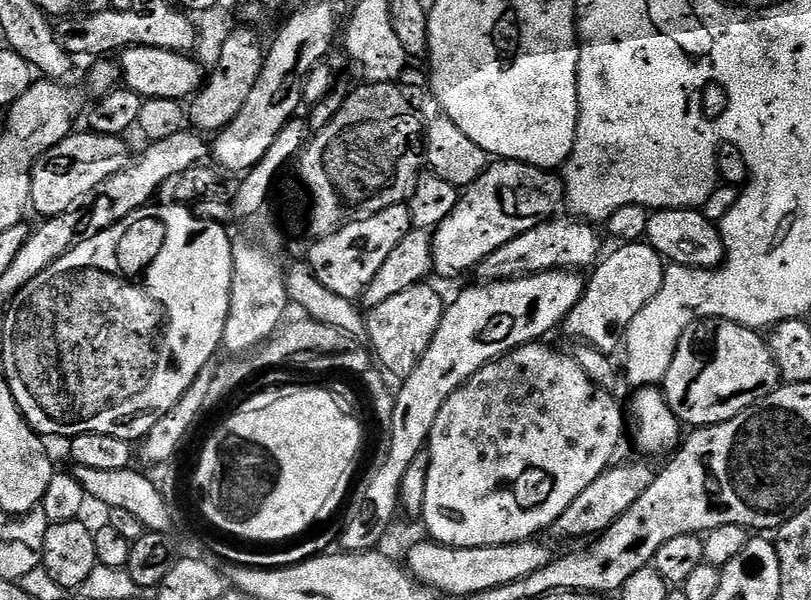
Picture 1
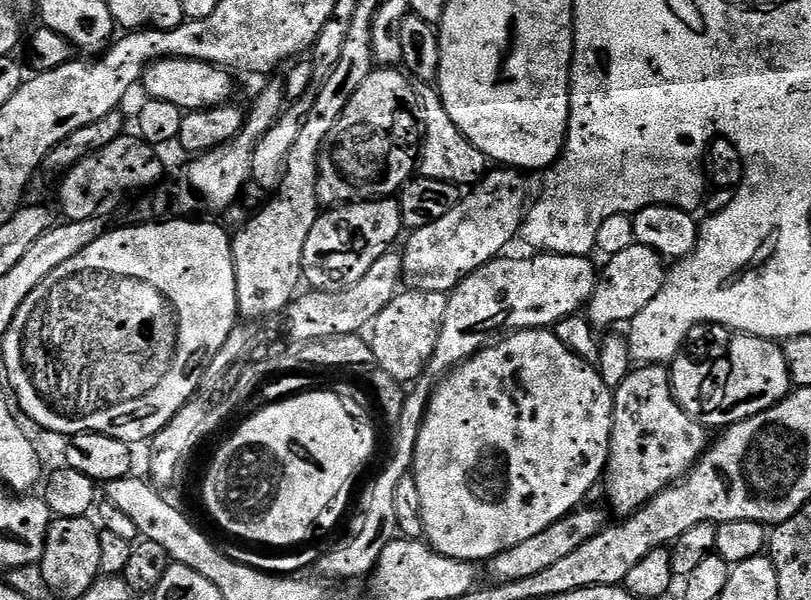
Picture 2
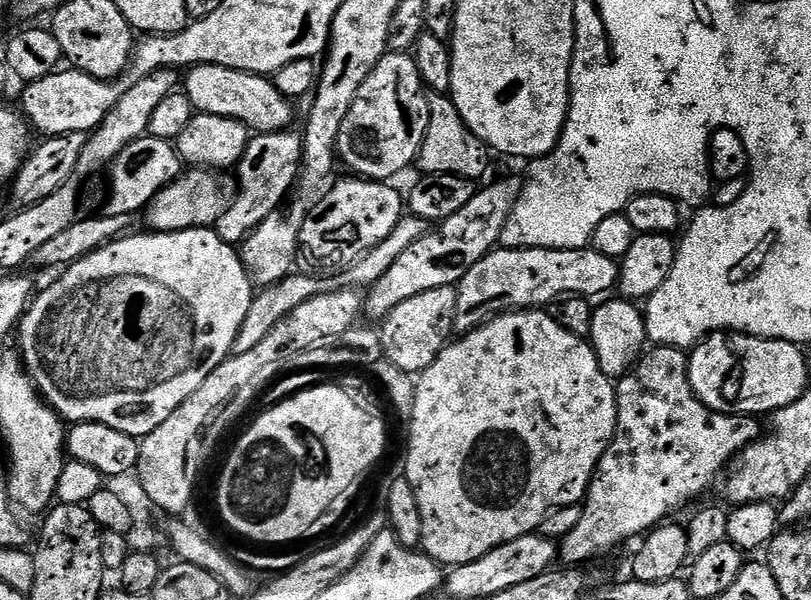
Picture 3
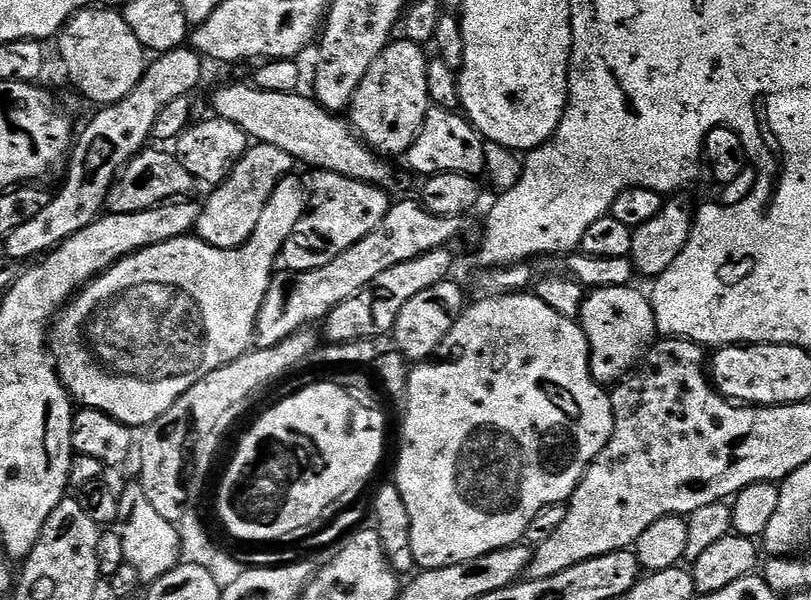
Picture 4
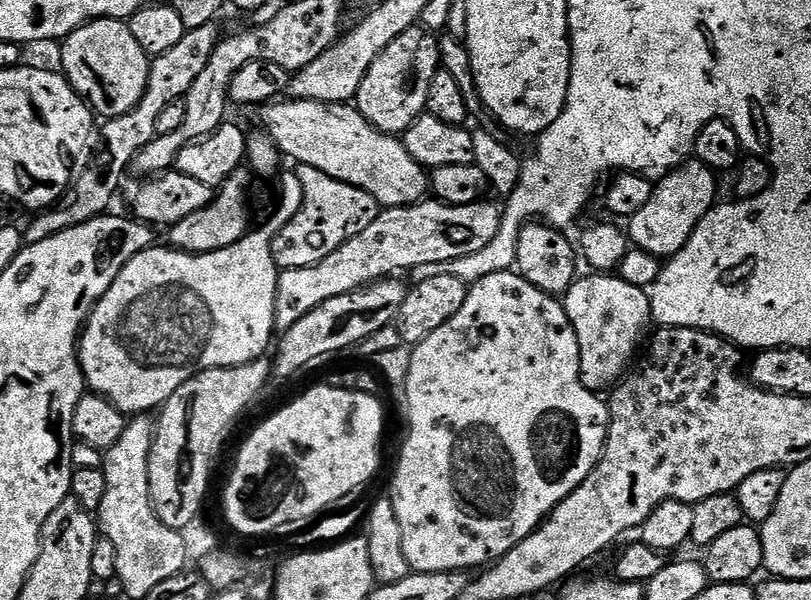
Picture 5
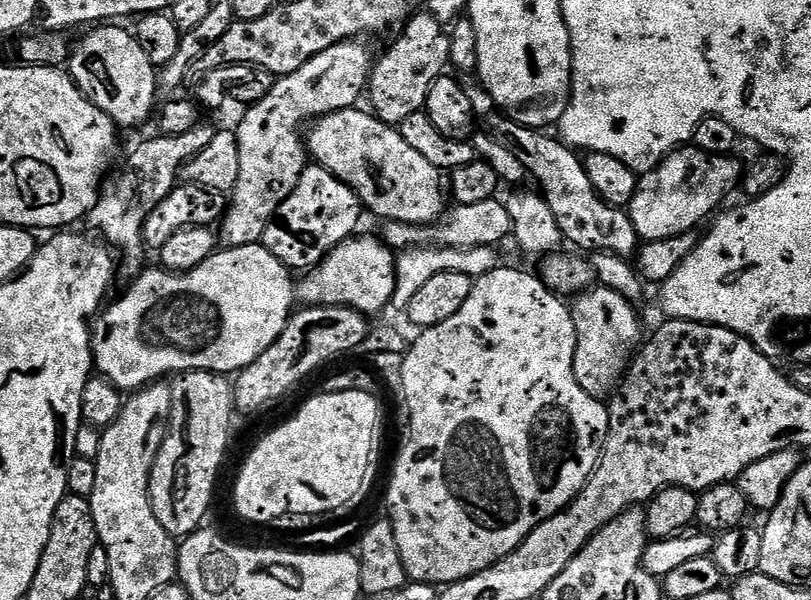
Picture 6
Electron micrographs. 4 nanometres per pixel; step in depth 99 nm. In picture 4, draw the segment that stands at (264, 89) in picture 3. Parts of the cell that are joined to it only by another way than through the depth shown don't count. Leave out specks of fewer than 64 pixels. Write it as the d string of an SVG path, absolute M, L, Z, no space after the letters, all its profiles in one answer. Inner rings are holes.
M255 83L224 84L212 96L212 108L217 117L234 122L257 144L278 146L286 150L293 161L312 164L313 169L342 174L351 180L388 186L392 168L379 152L373 152L343 115L327 112L311 95L300 96L299 91L278 94L256 87Z

